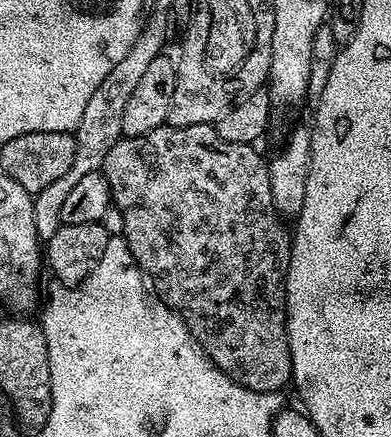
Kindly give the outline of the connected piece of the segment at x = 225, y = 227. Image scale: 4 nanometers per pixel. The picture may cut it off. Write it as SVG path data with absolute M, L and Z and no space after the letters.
M209 123L188 125L187 127L171 127L163 125L144 137L125 137L118 139L112 149L108 149L108 157L102 166L102 174L106 176L110 186L110 197L113 206L117 207L124 217L123 237L128 241L128 249L139 267L146 272L158 296L167 303L186 322L192 337L202 352L223 371L229 379L235 379L253 391L283 390L285 383L292 379L290 365L290 346L286 336L286 270L290 267L290 249L292 235L279 215L276 205L272 205L272 185L267 160L262 160L257 146L249 143L233 143L224 141L218 136L217 126Z

